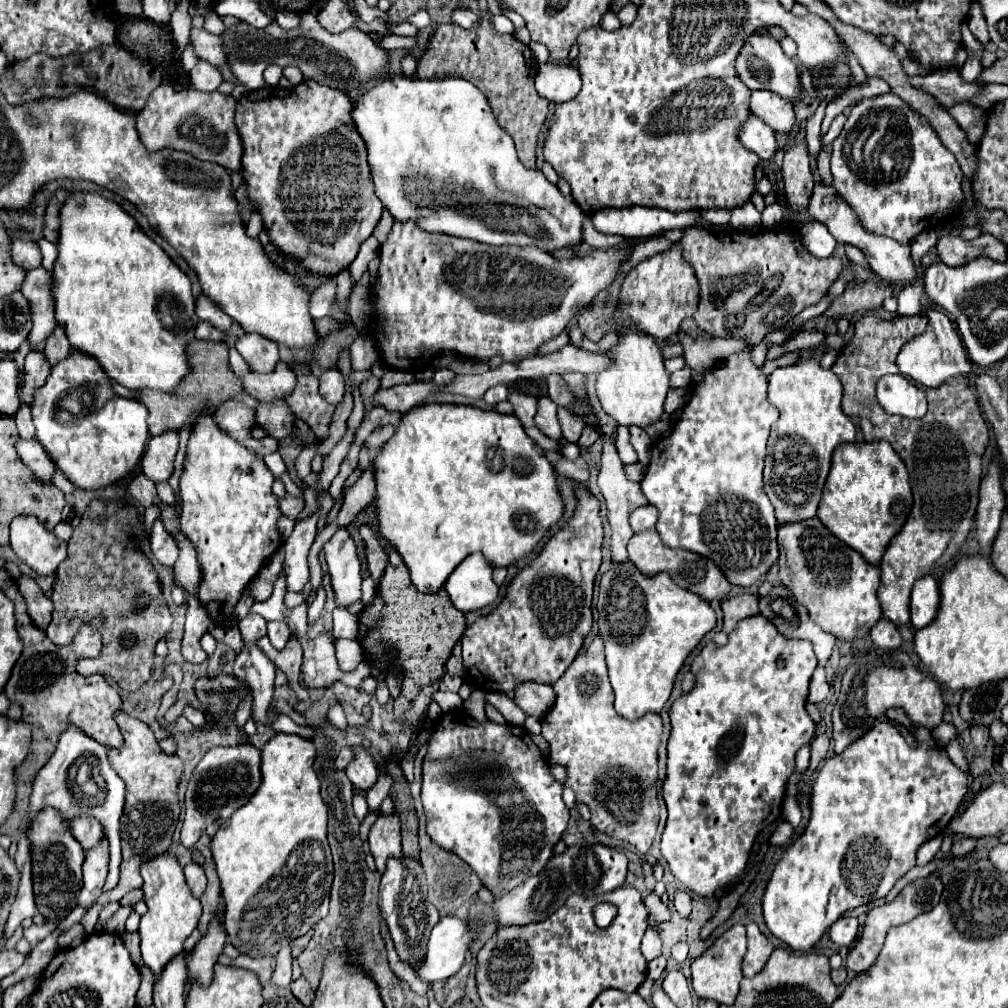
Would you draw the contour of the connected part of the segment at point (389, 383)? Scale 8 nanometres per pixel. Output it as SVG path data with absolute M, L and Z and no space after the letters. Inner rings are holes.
M393 369L388 371L381 380L380 388L390 388L399 384L409 384L415 381L413 373Z

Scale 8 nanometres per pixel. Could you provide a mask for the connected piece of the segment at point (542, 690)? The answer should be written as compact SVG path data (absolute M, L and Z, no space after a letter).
M520 684L520 688L516 688L514 702L516 702L516 706L518 706L526 716L542 718L542 716L548 712L548 708L552 708L554 698L556 698L556 696L554 696L552 686Z

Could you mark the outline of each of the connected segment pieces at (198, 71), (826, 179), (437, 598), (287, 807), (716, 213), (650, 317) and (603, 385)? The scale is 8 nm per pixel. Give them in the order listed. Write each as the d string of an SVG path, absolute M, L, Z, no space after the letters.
M198 62L192 72L190 72L190 80L192 80L192 86L200 92L214 92L218 90L218 86L224 82L220 70L216 66L212 66L210 62Z
M824 144L820 154L818 154L818 172L822 176L822 184L832 184L832 174L830 174L830 144Z
M388 564L376 590L374 602L360 612L356 640L362 646L364 662L384 672L390 672L392 668L400 670L402 690L396 698L394 714L402 722L420 688L430 686L444 676L444 666L452 656L456 642L460 642L466 632L466 618L464 612L454 608L444 588L436 594L418 592L410 582L410 574L404 564Z
M278 732L274 738L266 742L262 748L262 786L256 790L256 794L230 816L230 824L226 822L220 832L212 838L212 856L218 868L224 900L226 900L226 912L224 912L224 928L228 932L230 942L240 950L240 954L248 954L252 958L266 958L266 956L276 956L278 950L284 944L292 944L298 936L304 936L310 928L314 928L326 914L328 914L328 900L330 900L330 888L332 888L332 876L334 876L334 866L332 866L332 854L328 848L326 840L326 824L328 824L328 810L326 804L320 796L320 780L314 772L314 760L316 760L316 746L312 740L300 738L296 734L284 734Z
M706 210L704 220L712 226L726 226L730 220L730 212L728 210Z
M672 246L670 250L654 254L652 258L646 258L630 270L630 274L622 282L616 314L628 318L632 326L642 330L644 334L654 334L654 338L666 340L680 330L680 322L684 318L694 316L698 302L700 296L696 276L686 266L680 246Z
M620 330L622 340L610 350L614 364L598 374L596 392L606 414L610 414L618 424L638 426L646 430L656 424L664 414L664 400L670 388L670 374L664 370L664 358L652 336L642 336L638 332Z

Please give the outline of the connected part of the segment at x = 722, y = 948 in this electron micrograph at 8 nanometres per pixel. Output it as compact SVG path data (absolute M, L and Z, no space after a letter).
M734 924L724 932L700 958L692 962L692 986L698 998L712 998L720 1004L732 1004L738 996L738 986L742 980L742 960L746 954L746 928Z

